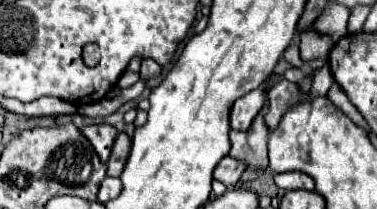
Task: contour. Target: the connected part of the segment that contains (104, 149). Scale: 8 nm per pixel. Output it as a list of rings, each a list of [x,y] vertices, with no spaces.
[[[84,125],[80,131],[94,145],[94,149],[96,149],[98,157],[102,159],[102,163],[106,163],[108,157],[110,157],[110,149],[116,141],[118,131],[112,125]]]

